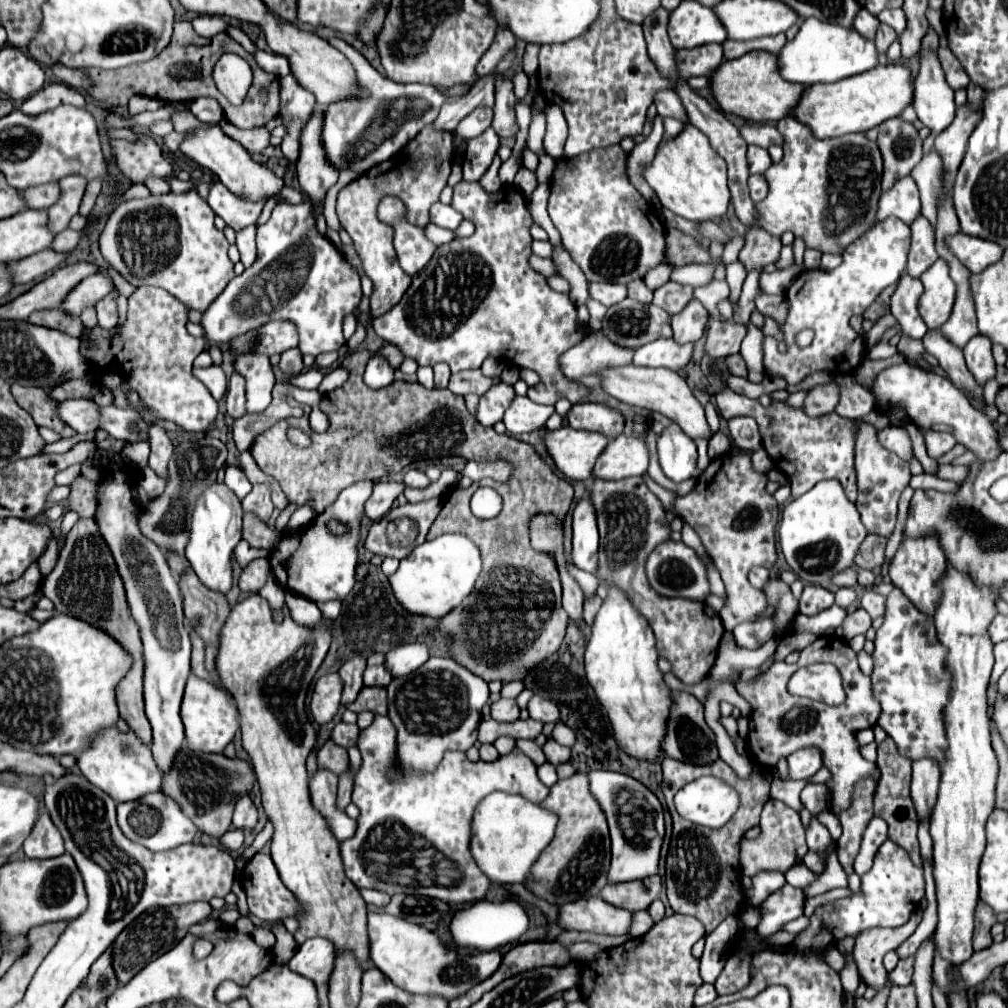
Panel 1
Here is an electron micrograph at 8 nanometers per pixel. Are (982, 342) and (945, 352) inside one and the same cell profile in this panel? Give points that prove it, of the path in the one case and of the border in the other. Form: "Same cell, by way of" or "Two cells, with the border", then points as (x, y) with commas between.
Two cells, with the border (963, 350), (963, 358), (965, 359), (966, 365), (968, 366), (970, 373), (974, 376), (975, 382), (981, 388), (983, 388)

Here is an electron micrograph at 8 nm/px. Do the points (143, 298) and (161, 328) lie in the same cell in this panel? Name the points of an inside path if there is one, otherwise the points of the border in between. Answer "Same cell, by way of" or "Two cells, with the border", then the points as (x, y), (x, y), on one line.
Same cell, by way of (153, 316)

